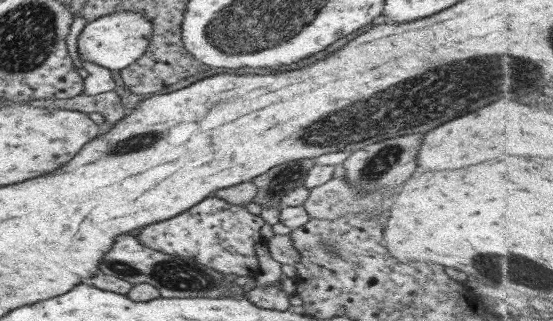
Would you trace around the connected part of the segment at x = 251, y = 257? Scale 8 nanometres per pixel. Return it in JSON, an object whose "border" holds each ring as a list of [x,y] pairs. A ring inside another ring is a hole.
{"border":[[[213,195],[197,203],[196,206],[190,207],[188,210],[185,210],[185,212],[169,218],[169,220],[140,227],[139,234],[135,236],[135,239],[137,239],[141,245],[145,245],[153,250],[171,256],[195,259],[195,261],[201,263],[201,265],[205,265],[224,275],[235,274],[241,277],[255,274],[258,270],[258,264],[253,246],[255,246],[255,242],[263,241],[263,238],[259,235],[259,228],[264,224],[261,217],[247,212],[244,206],[228,204],[227,201],[221,200]]]}

